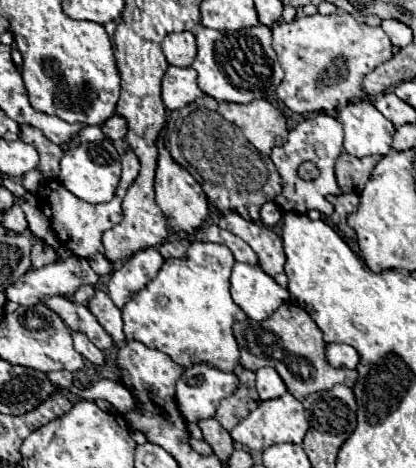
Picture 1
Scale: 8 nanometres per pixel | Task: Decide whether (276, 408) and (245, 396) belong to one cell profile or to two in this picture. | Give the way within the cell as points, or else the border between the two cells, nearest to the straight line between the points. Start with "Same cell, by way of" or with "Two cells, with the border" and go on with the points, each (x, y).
Two cells, with the border (230, 432), (238, 423), (241, 423), (250, 415), (251, 410), (258, 406), (260, 401)

